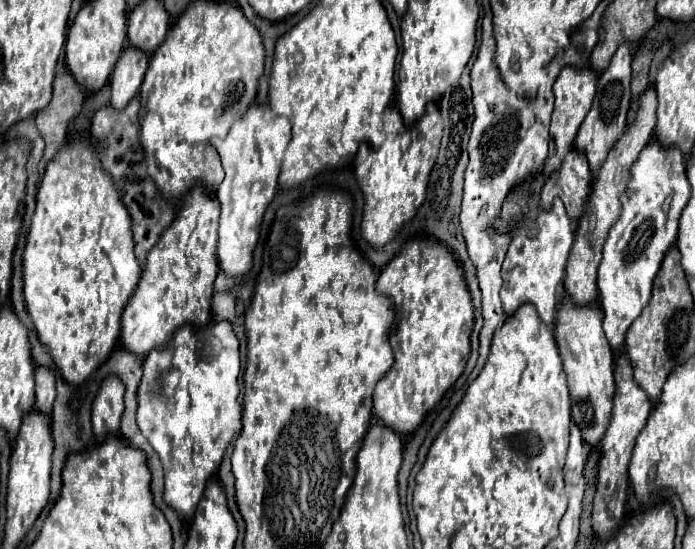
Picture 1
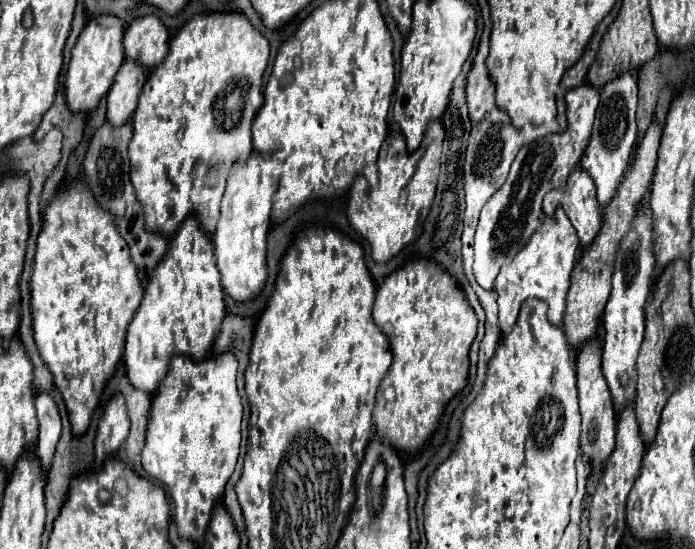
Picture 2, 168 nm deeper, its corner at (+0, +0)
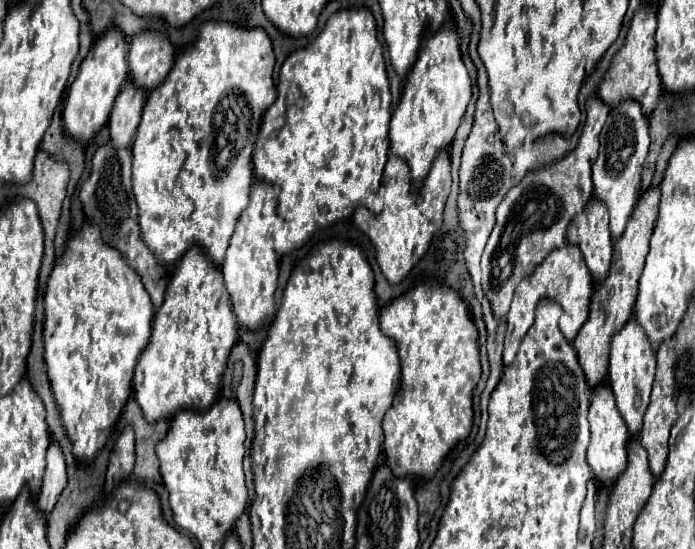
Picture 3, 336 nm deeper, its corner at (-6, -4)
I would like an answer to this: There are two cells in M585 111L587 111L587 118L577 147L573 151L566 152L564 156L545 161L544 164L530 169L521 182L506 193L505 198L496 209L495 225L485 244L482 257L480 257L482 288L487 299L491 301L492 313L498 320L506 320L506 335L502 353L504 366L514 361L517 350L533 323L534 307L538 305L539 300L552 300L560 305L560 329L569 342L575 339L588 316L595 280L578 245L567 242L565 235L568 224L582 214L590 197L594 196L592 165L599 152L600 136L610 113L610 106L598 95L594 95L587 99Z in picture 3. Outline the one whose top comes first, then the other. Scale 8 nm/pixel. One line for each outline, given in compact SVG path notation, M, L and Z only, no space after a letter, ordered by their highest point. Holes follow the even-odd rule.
M594 95L587 99L585 111L587 118L577 147L530 169L521 182L506 193L496 209L495 225L480 257L480 269L483 291L498 320L506 320L515 288L521 280L531 274L554 247L566 245L568 224L582 214L590 197L594 196L592 165L599 152L600 136L610 106Z
M566 242L565 246L554 247L552 251L548 252L545 259L532 269L532 273L524 277L515 288L514 297L506 316L506 335L502 353L504 366L514 361L517 350L533 323L534 307L538 305L539 300L552 300L560 305L560 329L567 341L572 342L587 319L594 282L594 277L588 269L578 245Z

